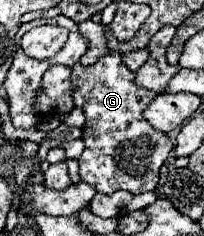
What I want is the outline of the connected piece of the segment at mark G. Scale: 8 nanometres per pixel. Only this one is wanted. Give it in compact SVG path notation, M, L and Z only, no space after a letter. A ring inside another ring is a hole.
M115 51L103 55L103 59L89 67L75 63L71 67L71 87L75 89L75 105L85 113L85 151L79 159L81 179L99 193L115 193L121 189L129 193L155 191L159 169L173 149L171 139L143 119L147 101L155 99L157 93L139 87L135 73L127 69L121 53Z

